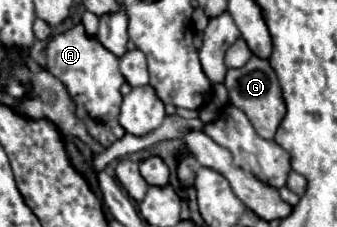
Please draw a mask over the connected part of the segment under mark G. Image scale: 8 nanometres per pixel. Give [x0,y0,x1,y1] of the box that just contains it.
[225,56,287,140]

